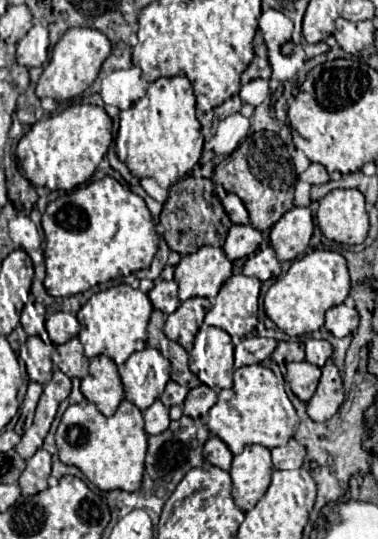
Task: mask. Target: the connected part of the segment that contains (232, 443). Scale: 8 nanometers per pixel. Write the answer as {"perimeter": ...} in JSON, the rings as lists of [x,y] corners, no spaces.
{"perimeter":[[[262,364],[242,366],[234,372],[234,386],[220,390],[218,402],[208,412],[208,430],[216,434],[226,446],[240,454],[244,446],[262,444],[276,448],[293,437],[299,423],[296,410],[283,387],[279,386],[274,372]]]}

